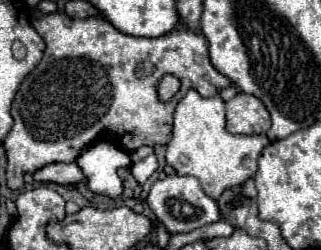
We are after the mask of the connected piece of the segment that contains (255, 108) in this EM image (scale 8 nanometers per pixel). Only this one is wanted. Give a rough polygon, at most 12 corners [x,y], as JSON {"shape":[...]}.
{"shape":[[256,96],[226,102],[226,130],[266,134],[270,114]]}

